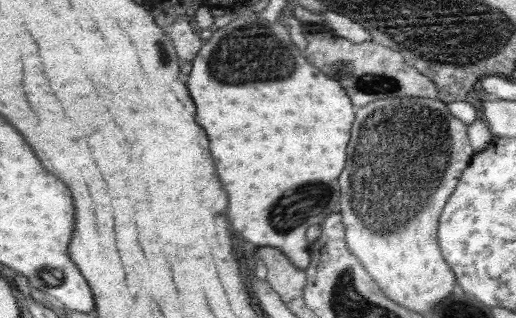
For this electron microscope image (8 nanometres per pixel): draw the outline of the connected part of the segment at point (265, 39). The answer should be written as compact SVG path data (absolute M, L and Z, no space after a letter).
M256 19L252 24L242 24L236 29L236 22L230 26L214 31L214 36L206 41L202 50L192 63L192 74L189 73L187 80L190 92L194 94L194 100L198 102L198 122L206 126L206 132L210 134L212 150L214 150L214 162L218 166L218 174L222 174L222 184L226 186L226 192L230 194L230 222L234 222L234 228L242 234L242 237L252 242L256 248L269 246L280 249L289 255L289 259L298 267L306 270L311 266L312 254L310 245L306 240L306 230L314 224L320 224L324 216L332 212L332 208L338 204L338 174L344 168L344 158L346 158L346 142L348 142L348 132L350 124L354 120L351 100L345 93L345 89L335 79L325 75L317 66L305 57L305 54L294 42L288 31L289 27L284 22L278 20L268 22L266 19Z

